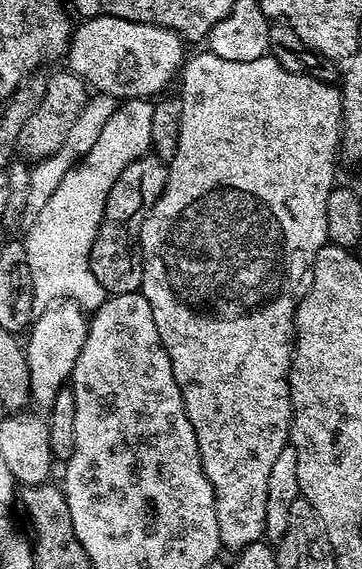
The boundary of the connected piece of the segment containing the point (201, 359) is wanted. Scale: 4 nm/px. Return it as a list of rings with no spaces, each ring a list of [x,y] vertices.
[[[202,50],[188,57],[184,61],[179,73],[181,80],[181,93],[179,99],[183,106],[183,118],[179,122],[179,146],[175,150],[172,160],[168,161],[169,173],[167,174],[167,186],[163,194],[151,206],[147,218],[141,227],[141,257],[143,258],[143,282],[140,291],[147,298],[147,306],[151,306],[151,315],[155,317],[155,330],[159,330],[159,338],[169,355],[171,370],[175,374],[175,382],[181,391],[181,397],[187,410],[187,418],[195,430],[195,442],[199,446],[203,474],[207,474],[207,482],[211,482],[215,494],[215,518],[219,518],[219,538],[222,549],[240,550],[251,546],[255,541],[265,535],[265,519],[267,518],[267,474],[271,474],[271,465],[279,454],[289,444],[289,427],[293,421],[293,407],[289,401],[289,366],[293,363],[293,350],[295,347],[295,325],[297,322],[297,303],[305,297],[307,290],[313,281],[313,263],[319,254],[319,250],[326,247],[329,235],[327,234],[327,198],[333,193],[337,176],[337,160],[339,161],[339,149],[341,146],[341,89],[336,83],[327,80],[317,80],[308,72],[292,72],[284,68],[277,59],[271,55],[260,56],[251,62],[227,62],[227,58],[219,58],[219,54],[208,50]]]

